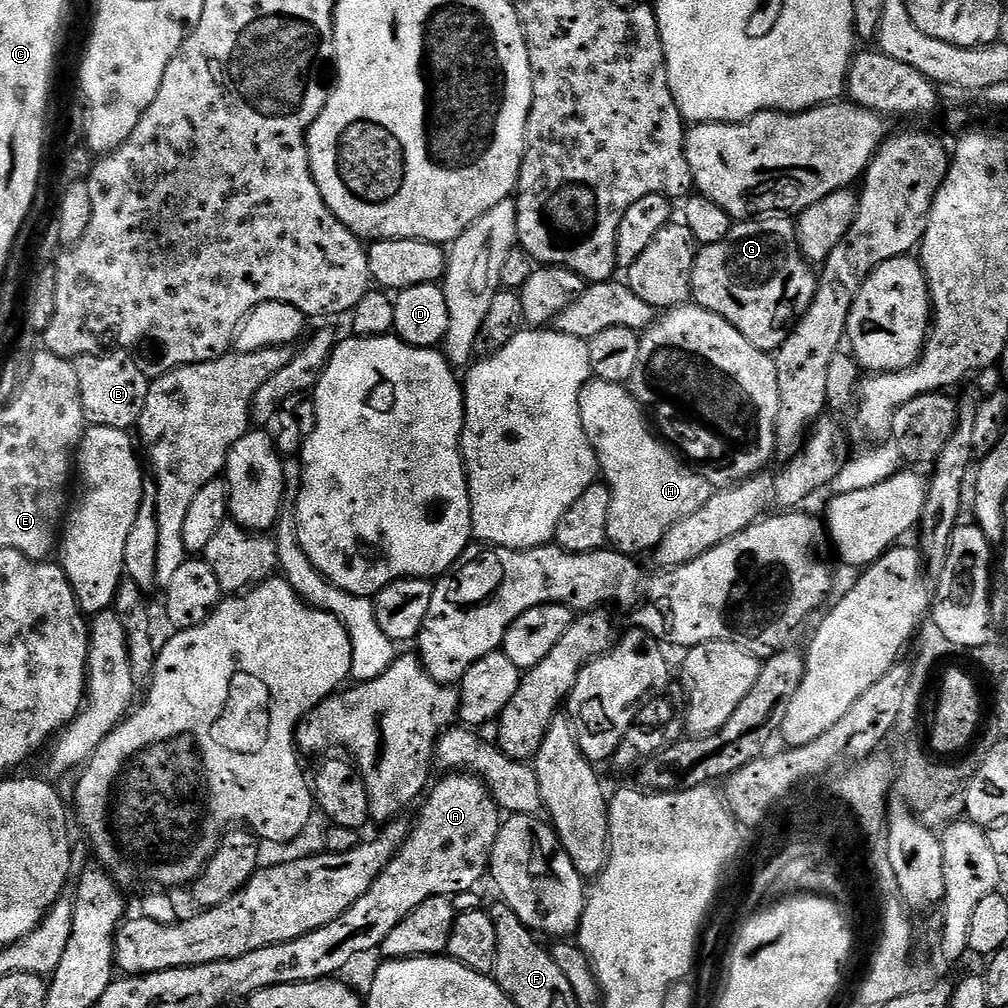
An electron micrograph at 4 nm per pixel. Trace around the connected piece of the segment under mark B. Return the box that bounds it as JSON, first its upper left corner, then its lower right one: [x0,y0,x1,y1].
[72,350,150,430]

